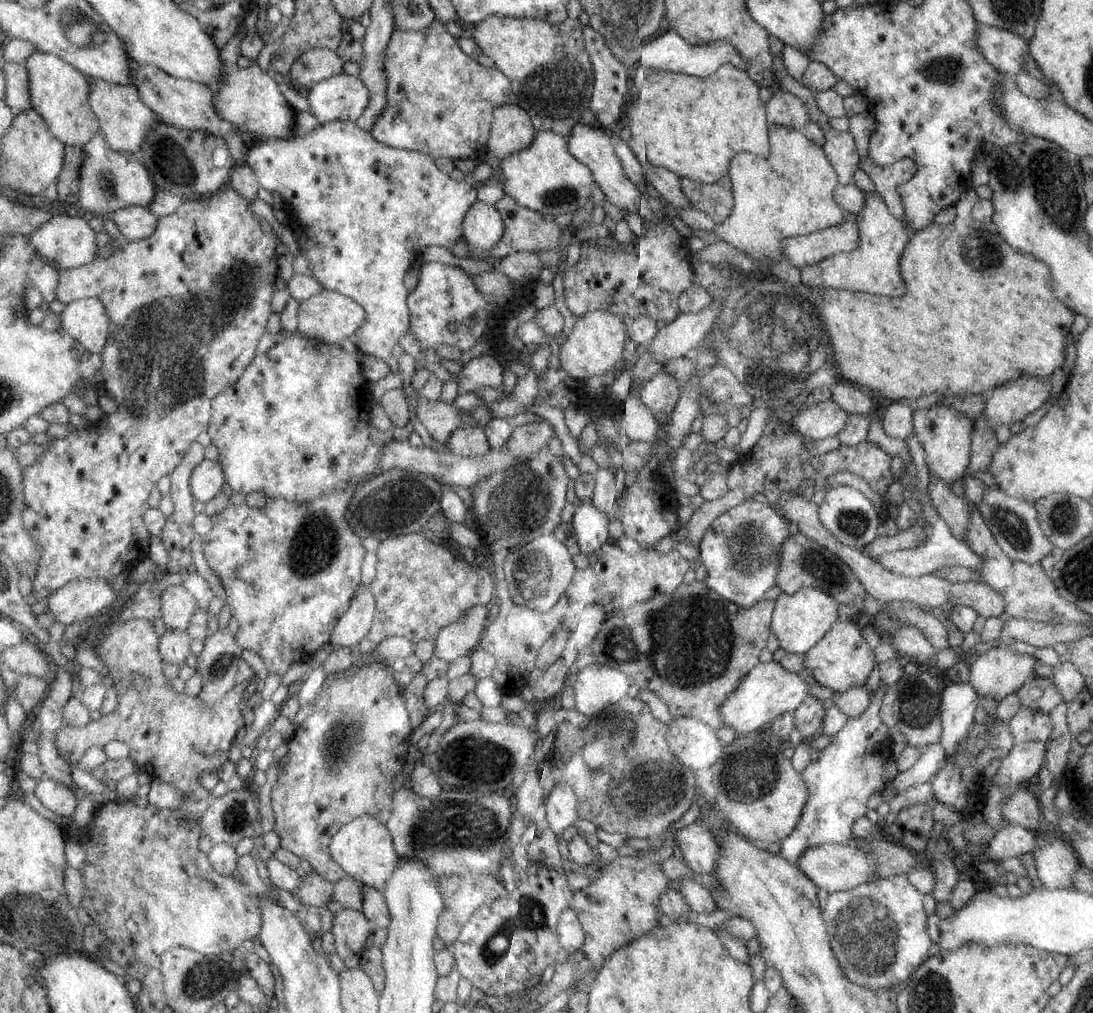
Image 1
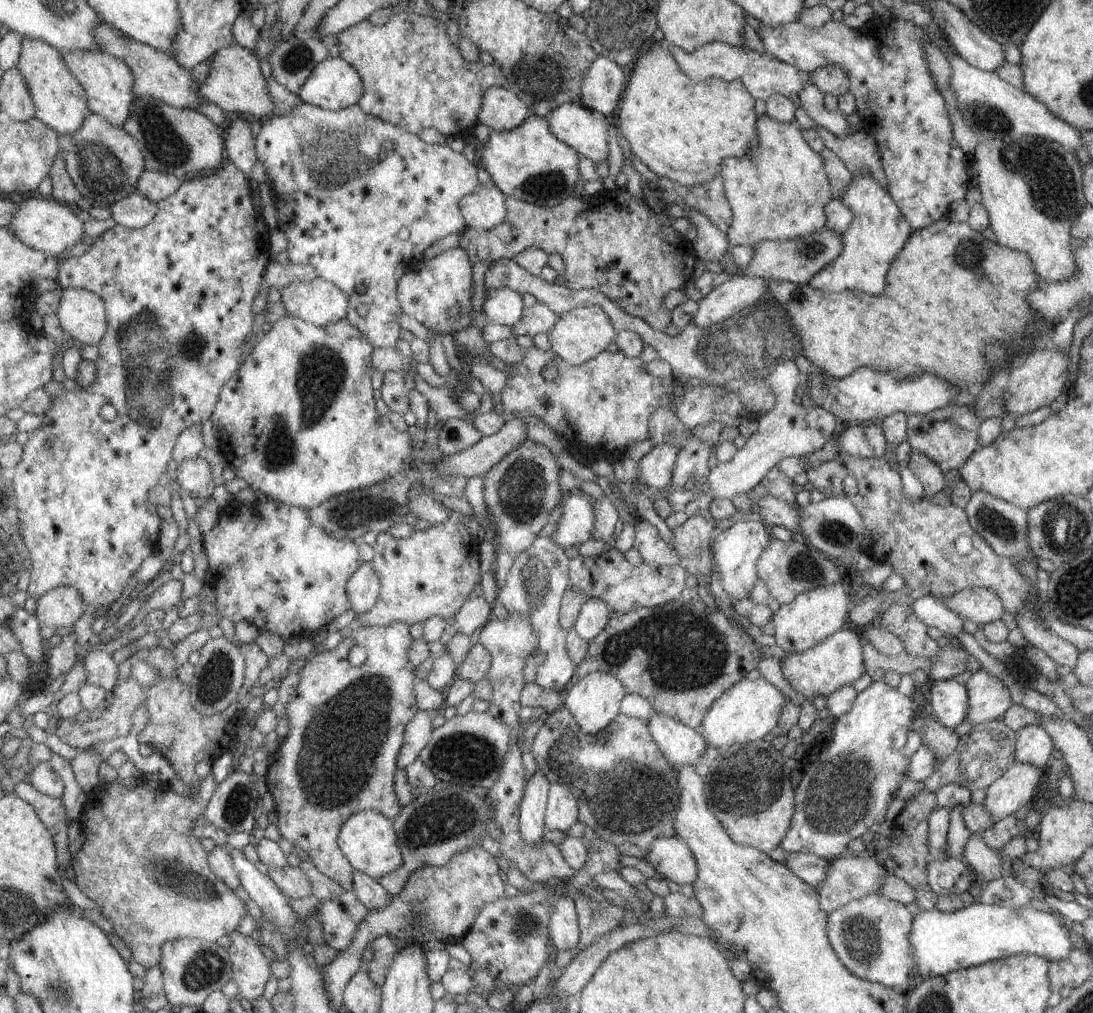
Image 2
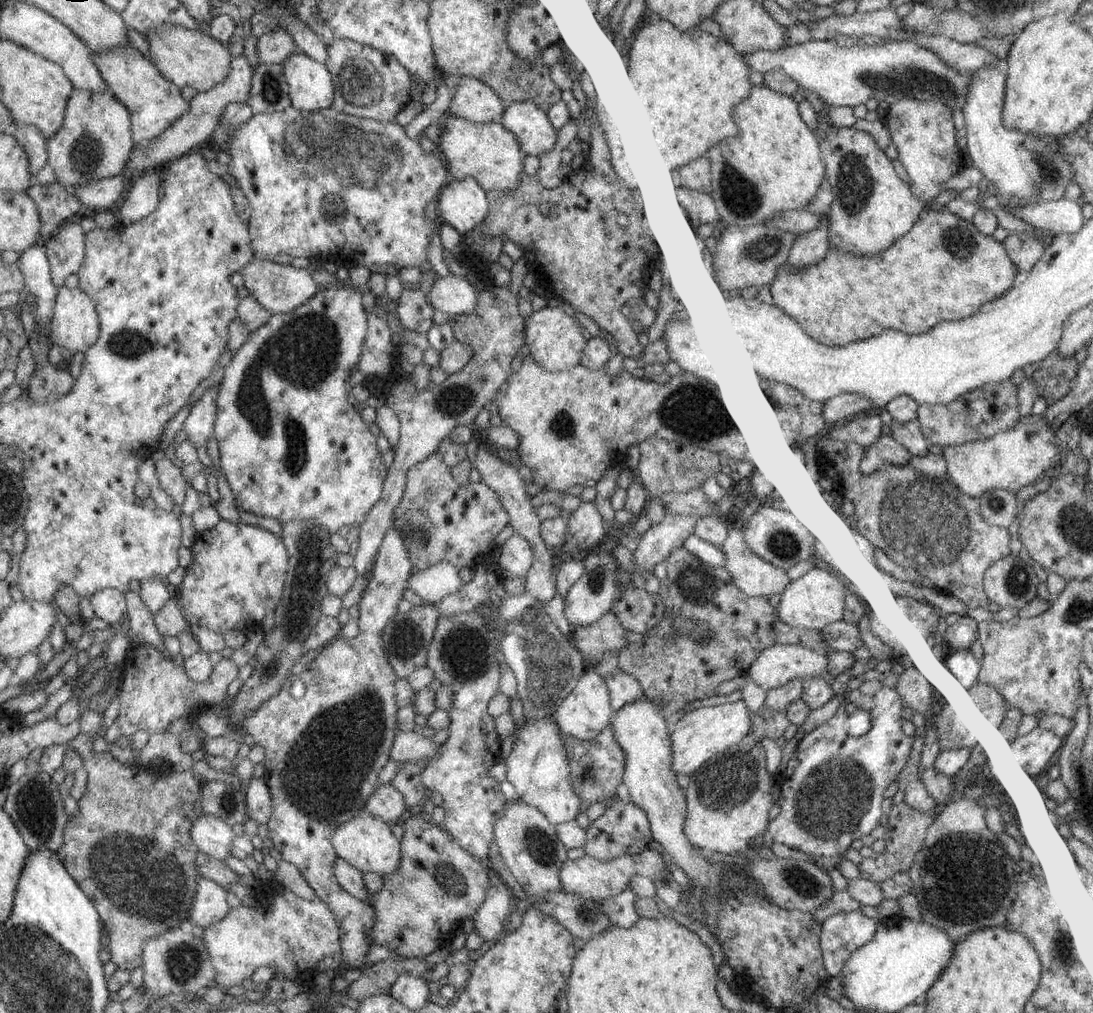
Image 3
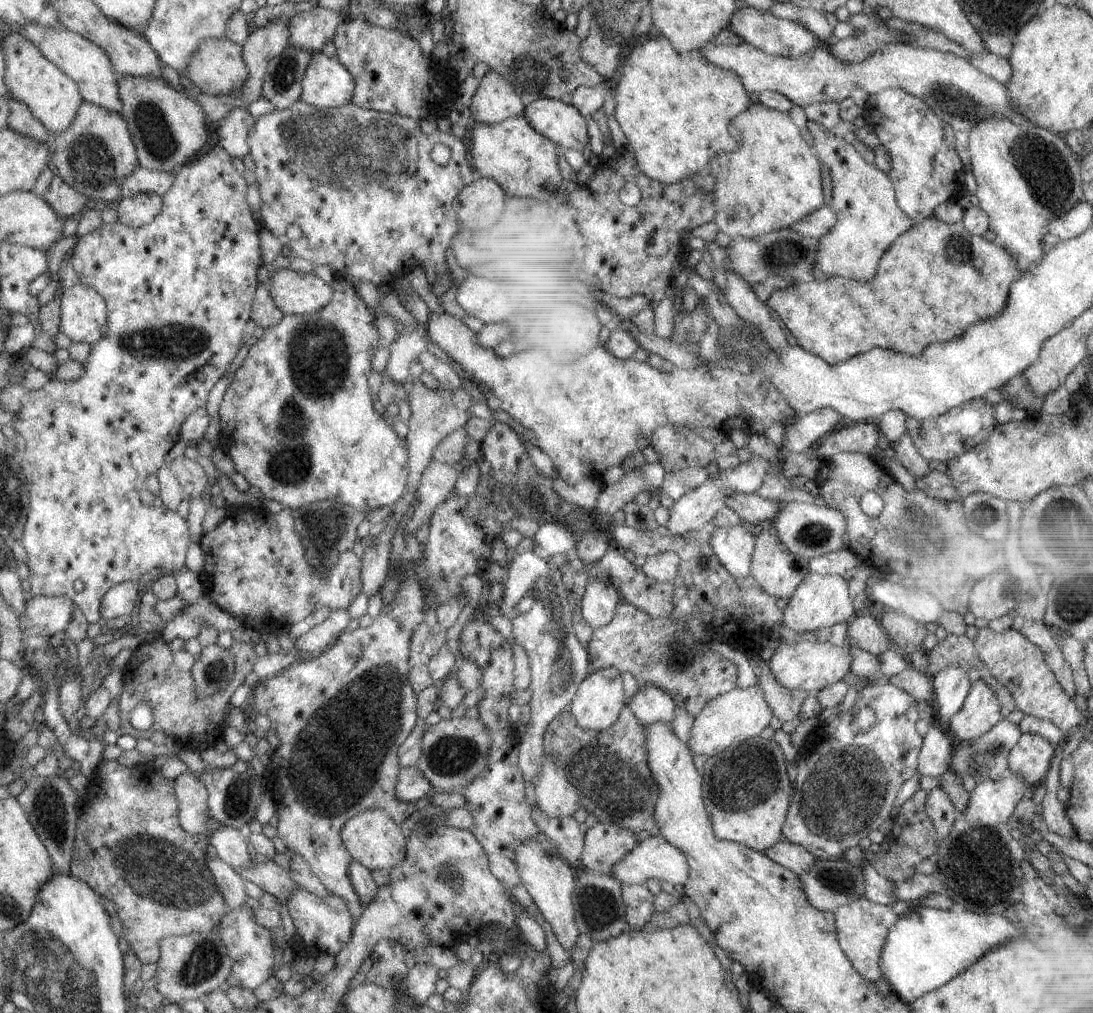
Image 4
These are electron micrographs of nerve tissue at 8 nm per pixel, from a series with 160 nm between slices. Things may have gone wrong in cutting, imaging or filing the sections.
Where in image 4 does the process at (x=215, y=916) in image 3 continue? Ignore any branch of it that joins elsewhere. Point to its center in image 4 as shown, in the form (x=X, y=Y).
(x=232, y=884)

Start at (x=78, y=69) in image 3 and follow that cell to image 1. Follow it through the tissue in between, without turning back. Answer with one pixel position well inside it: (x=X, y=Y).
(x=126, y=120)

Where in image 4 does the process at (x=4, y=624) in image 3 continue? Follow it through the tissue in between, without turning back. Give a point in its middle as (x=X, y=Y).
(x=45, y=616)

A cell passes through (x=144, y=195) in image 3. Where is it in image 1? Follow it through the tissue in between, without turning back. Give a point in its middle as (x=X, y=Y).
(x=139, y=223)

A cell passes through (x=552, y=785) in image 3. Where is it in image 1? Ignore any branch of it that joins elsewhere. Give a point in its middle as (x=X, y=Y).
(x=560, y=804)

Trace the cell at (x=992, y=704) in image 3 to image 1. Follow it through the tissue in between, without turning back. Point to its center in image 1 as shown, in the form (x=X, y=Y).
(x=997, y=672)

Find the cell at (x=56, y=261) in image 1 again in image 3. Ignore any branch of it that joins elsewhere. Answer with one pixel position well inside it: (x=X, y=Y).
(x=1, y=222)

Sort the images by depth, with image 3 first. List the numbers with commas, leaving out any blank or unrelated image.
3, 4, 2, 1

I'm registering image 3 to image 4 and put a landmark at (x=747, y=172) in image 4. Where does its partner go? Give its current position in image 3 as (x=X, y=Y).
(x=759, y=165)

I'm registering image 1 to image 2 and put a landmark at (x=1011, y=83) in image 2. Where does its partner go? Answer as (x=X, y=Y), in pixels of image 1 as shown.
(x=1012, y=73)

